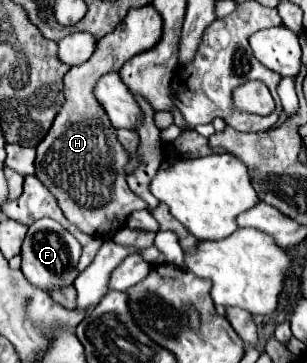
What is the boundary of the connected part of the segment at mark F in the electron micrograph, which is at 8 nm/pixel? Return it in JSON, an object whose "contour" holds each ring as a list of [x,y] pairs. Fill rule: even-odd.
{"contour":[[[42,217],[28,227],[26,239],[22,243],[22,253],[20,253],[22,273],[32,285],[42,287],[44,291],[72,285],[74,279],[78,277],[76,265],[80,259],[80,251],[82,251],[82,247],[74,235],[70,235],[58,221]]]}

